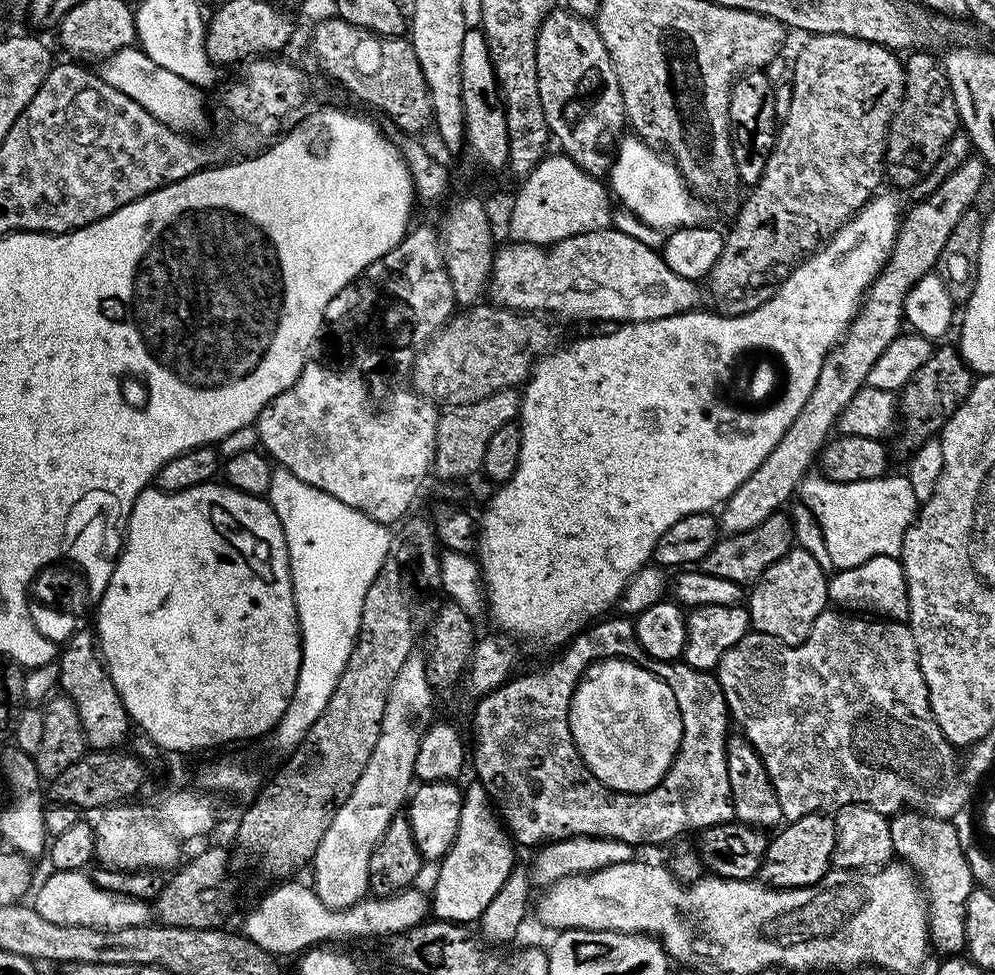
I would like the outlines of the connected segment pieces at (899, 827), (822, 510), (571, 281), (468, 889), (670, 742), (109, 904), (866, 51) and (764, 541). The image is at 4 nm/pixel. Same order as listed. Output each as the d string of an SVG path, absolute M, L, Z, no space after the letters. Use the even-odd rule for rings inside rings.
M904 809L889 819L893 853L914 871L928 902L929 941L941 955L959 955L966 947L966 904L976 883L963 852L959 827L916 809Z
M809 474L804 477L804 481L800 483L798 489L798 500L808 507L808 512L810 515L816 519L816 524L820 527L820 536L824 539L824 552L823 555L826 557L828 555L827 563L833 564L833 569L839 570L842 568L857 568L862 562L866 562L870 558L875 556L894 556L899 557L900 551L902 550L902 542L904 541L904 535L906 530L912 527L914 523L914 517L918 512L918 501L914 498L914 490L910 486L907 475L900 474L900 476L892 476L893 474L885 475L879 480L859 480L858 482L836 482L834 480L827 480L823 474Z
M609 226L547 246L508 242L505 248L497 247L492 258L492 277L488 280L486 296L491 303L511 308L514 312L553 312L568 320L613 320L611 323L619 326L661 320L699 309L700 288L697 281L674 274L653 245L638 242L638 238L630 238L630 234L622 234L615 226Z
M478 782L463 789L462 818L452 849L439 861L436 885L430 889L431 915L452 924L471 925L479 921L482 910L490 906L494 894L502 890L506 878L517 867L517 849L507 828L494 811L492 799ZM472 920L472 921L471 921Z
M597 660L583 673L568 704L575 748L603 785L620 793L645 793L664 780L686 735L679 695L637 661Z
M57 872L44 880L40 889L35 889L34 907L46 922L62 926L94 926L95 928L121 928L122 926L142 926L149 923L150 908L145 901L102 890L91 875L84 872Z
M812 34L808 40L796 52L796 61L792 64L792 77L790 83L793 93L790 97L790 108L786 110L776 129L776 141L766 158L766 168L762 170L762 176L756 184L751 185L748 197L732 224L732 229L727 229L722 246L722 254L718 262L714 262L712 272L706 278L706 288L712 291L716 300L728 300L735 292L744 292L747 288L760 288L767 280L775 281L788 275L789 266L795 265L801 258L807 257L816 251L822 243L822 238L827 238L833 232L838 231L850 217L856 215L858 209L867 200L872 199L881 191L880 183L885 183L884 170L884 143L888 137L888 127L892 121L892 115L898 110L900 100L904 97L904 65L901 57L893 49L886 48L882 44L875 44L869 40L859 40L857 36L843 36L842 34Z
M783 511L775 512L766 522L758 522L752 530L724 534L716 541L716 545L702 558L699 571L708 576L717 576L741 586L751 586L782 554L786 554L794 546L792 540L792 524L784 517Z

